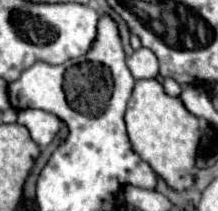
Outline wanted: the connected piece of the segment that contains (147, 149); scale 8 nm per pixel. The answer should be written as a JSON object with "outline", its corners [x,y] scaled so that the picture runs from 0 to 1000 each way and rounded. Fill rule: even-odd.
{"outline":[[[711,374],[628,384],[583,488],[573,583],[619,725],[638,725],[794,905],[849,905],[894,877],[885,801],[922,678],[922,573],[849,517],[821,460],[775,460]]]}

